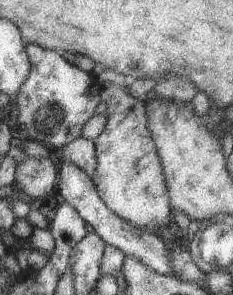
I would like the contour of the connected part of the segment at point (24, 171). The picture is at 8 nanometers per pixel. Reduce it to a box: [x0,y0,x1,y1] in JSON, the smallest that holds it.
[16,156,59,200]

